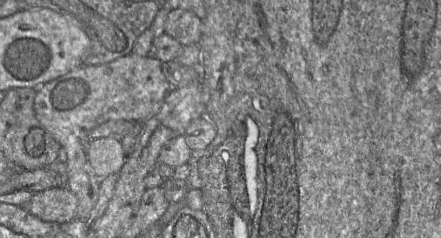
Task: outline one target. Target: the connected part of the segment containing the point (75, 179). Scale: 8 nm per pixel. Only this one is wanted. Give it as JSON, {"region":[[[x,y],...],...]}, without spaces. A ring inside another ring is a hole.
{"region":[[[128,54],[109,63],[80,66],[36,89],[35,116],[67,153],[68,188],[78,199],[76,219],[88,222],[98,202],[99,178],[88,160],[89,133],[112,120],[145,122],[157,113],[172,87],[153,55]]]}

